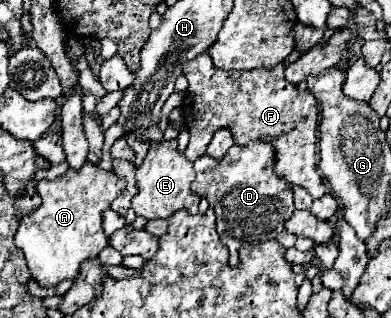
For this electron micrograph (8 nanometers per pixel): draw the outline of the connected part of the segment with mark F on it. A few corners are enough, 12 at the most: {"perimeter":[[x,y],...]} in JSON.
{"perimeter":[[184,64],[190,162],[216,130],[272,142],[276,176],[322,198],[318,102],[274,68]]}

